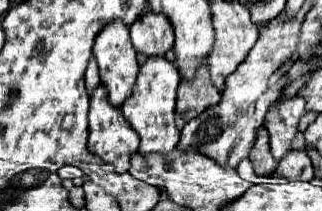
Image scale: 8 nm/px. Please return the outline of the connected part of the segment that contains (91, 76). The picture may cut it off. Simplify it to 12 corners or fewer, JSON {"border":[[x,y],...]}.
{"border":[[96,59],[86,69],[86,89],[92,93],[100,85]]}

